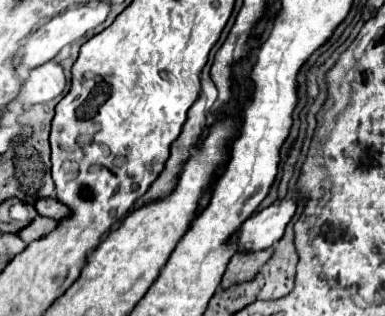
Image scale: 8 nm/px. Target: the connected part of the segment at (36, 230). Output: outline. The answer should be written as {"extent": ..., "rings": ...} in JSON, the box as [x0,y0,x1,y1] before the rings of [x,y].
{"extent":[19,216,57,244],"rings":[[[37,216],[37,218],[27,226],[27,228],[23,228],[23,230],[19,232],[19,236],[29,244],[31,240],[39,240],[41,236],[47,236],[49,232],[53,232],[55,226],[57,226],[57,220]]]}

